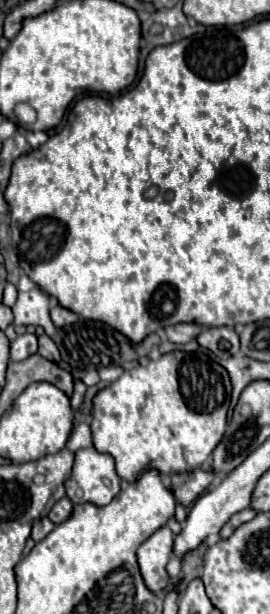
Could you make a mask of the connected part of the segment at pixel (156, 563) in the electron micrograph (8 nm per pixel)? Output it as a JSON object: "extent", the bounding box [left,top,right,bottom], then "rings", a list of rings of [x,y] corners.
{"extent":[138,526,172,594],"rings":[[[162,526],[138,548],[142,578],[156,594],[160,594],[168,586],[168,574],[164,566],[172,556],[172,536],[172,530],[168,526]]]}

